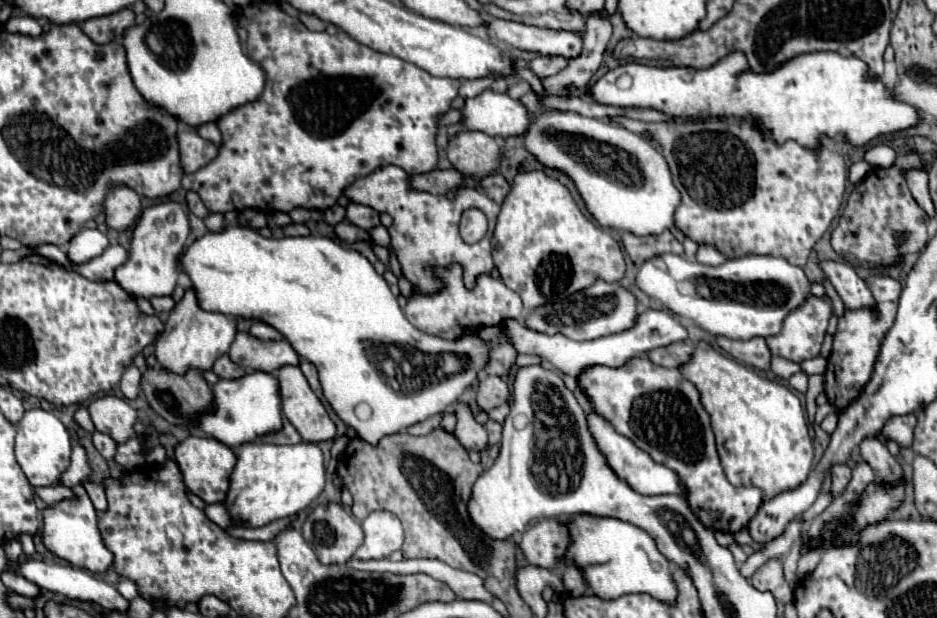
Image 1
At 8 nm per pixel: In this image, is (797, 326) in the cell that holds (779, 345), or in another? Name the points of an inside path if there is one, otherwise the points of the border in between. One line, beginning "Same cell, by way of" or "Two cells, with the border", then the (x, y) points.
Same cell, by way of (789, 338)

